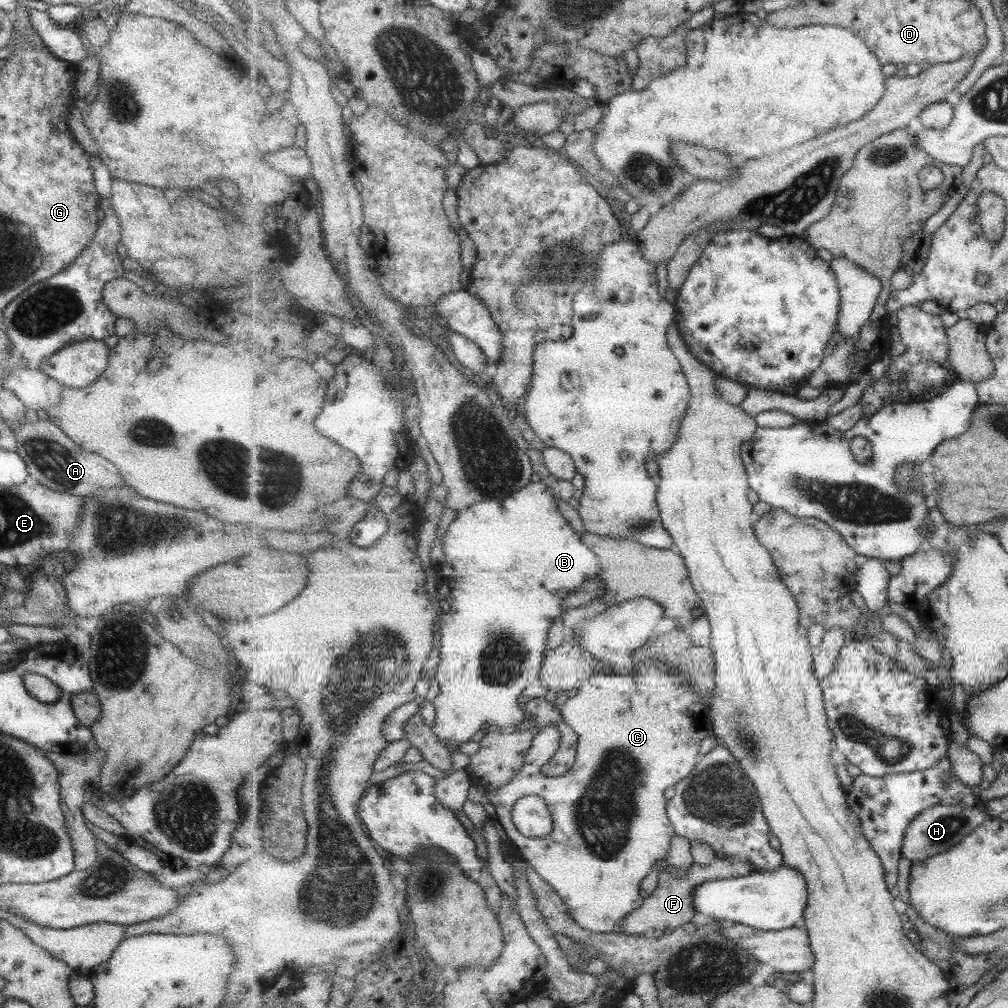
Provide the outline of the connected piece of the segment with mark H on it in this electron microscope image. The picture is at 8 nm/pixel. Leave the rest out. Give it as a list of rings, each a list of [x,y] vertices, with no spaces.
[[[982,803],[975,807],[952,807],[947,805],[932,806],[926,812],[915,817],[906,830],[903,841],[902,856],[912,862],[912,866],[924,858],[934,857],[947,852],[952,846],[958,845],[967,835],[982,825],[989,815]]]

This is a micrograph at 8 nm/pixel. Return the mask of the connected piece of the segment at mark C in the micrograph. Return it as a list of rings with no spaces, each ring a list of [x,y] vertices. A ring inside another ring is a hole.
[[[653,660],[651,664],[643,664],[643,662],[640,662],[639,667],[639,674],[635,676],[633,675],[619,675],[616,672],[609,674],[609,675],[595,675],[592,676],[589,679],[586,679],[582,682],[582,685],[580,688],[575,691],[571,698],[568,698],[560,707],[560,711],[562,712],[564,721],[569,724],[569,726],[572,726],[573,729],[575,729],[575,732],[578,734],[578,752],[576,756],[575,764],[573,765],[573,768],[567,772],[567,774],[564,774],[561,777],[548,777],[545,776],[542,773],[542,766],[539,766],[537,762],[527,762],[527,757],[525,757],[525,764],[521,771],[517,772],[518,775],[513,775],[509,780],[508,783],[505,786],[502,786],[503,788],[497,788],[497,790],[491,790],[489,792],[489,803],[484,805],[488,816],[487,818],[493,823],[494,828],[498,832],[498,836],[519,850],[519,852],[522,854],[523,860],[528,862],[528,864],[532,864],[534,866],[534,869],[538,871],[539,874],[542,875],[543,878],[546,879],[546,881],[553,886],[559,893],[559,896],[566,902],[566,905],[568,906],[568,910],[570,911],[570,915],[583,927],[589,930],[592,930],[593,932],[600,932],[600,933],[617,933],[621,932],[621,924],[623,921],[625,921],[626,915],[629,913],[633,913],[634,910],[637,910],[643,903],[644,898],[642,895],[642,882],[647,878],[647,876],[650,875],[650,872],[654,869],[654,866],[659,864],[660,861],[665,860],[668,857],[668,854],[670,853],[670,848],[672,845],[672,837],[676,833],[676,830],[674,829],[674,825],[671,822],[670,815],[667,812],[667,803],[668,800],[666,799],[666,791],[668,789],[671,789],[672,787],[675,787],[678,782],[681,782],[685,780],[687,777],[690,776],[690,774],[695,770],[695,767],[699,764],[699,761],[701,760],[701,754],[699,753],[699,750],[701,750],[701,742],[703,742],[703,738],[707,738],[707,736],[715,736],[714,730],[713,730],[713,724],[711,724],[711,718],[709,718],[709,714],[705,714],[705,702],[699,702],[699,696],[697,696],[697,692],[691,688],[691,686],[687,686],[687,684],[681,684],[681,678],[677,678],[677,674],[673,674],[673,668],[670,668],[666,662],[657,662],[657,660]],[[526,796],[541,796],[543,800],[548,804],[549,810],[551,811],[553,822],[554,822],[554,829],[551,831],[551,834],[549,836],[543,836],[541,838],[535,838],[535,837],[529,837],[523,833],[520,832],[516,824],[514,823],[513,819],[513,808],[515,806],[515,803]]]

